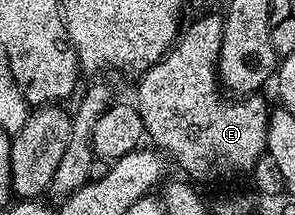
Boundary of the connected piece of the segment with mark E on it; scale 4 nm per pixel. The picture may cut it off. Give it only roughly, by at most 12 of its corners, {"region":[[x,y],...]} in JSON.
{"region":[[222,16],[141,73],[149,143],[191,181],[253,173],[272,108],[220,91]]}

